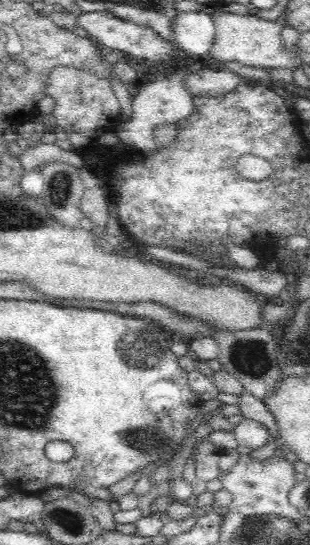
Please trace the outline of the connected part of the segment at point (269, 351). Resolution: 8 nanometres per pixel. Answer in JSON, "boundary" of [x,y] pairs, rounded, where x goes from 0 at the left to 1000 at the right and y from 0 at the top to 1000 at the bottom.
{"boundary":[[[865,554],[845,565],[845,591],[819,602],[800,606],[729,607],[716,606],[684,613],[684,620],[703,629],[706,648],[700,661],[710,664],[710,675],[761,692],[813,727],[826,730],[858,730],[865,723],[884,719],[894,712],[910,681],[897,668],[897,637],[884,617],[871,611],[877,593],[916,585],[916,580],[945,572],[948,558]]]}

